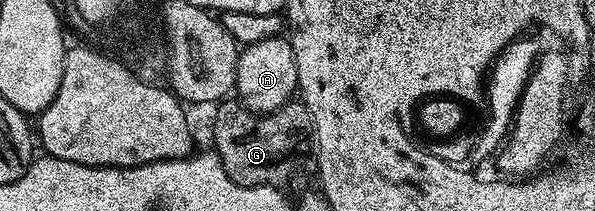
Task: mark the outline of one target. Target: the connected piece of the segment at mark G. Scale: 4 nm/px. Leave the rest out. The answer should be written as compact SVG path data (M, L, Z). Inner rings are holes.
M226 99L214 113L214 145L228 179L244 187L253 185L285 186L290 177L290 165L286 160L294 153L302 132L311 128L310 113L301 100L291 99L273 113L255 116L245 105L234 99ZM219 108L219 109L218 109Z

